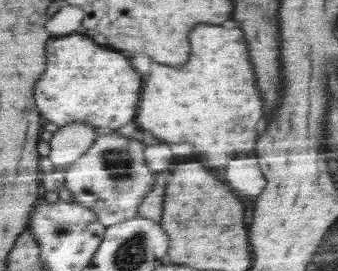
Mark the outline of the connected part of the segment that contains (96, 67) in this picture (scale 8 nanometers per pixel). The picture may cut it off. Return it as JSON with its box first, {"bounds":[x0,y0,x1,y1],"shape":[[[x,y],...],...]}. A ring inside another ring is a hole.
{"bounds":[37,32,141,132],"shape":[[[81,32],[49,42],[49,74],[37,86],[37,106],[41,106],[47,120],[59,127],[85,123],[102,132],[119,129],[135,118],[141,76],[123,54],[95,44]]]}

